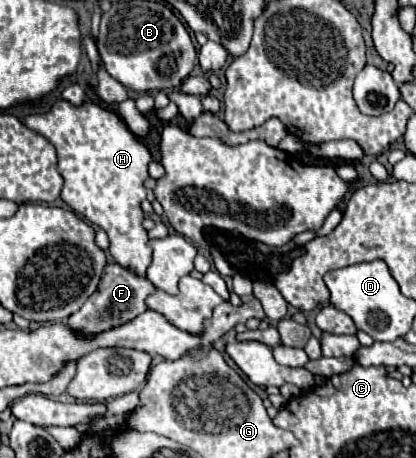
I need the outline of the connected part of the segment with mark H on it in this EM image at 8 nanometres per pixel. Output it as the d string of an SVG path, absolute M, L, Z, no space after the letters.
M58 100L50 112L32 114L24 124L56 146L58 172L64 178L62 200L90 224L104 228L114 260L144 278L152 260L148 234L142 228L144 212L140 208L140 202L146 198L144 180L148 178L148 162L152 160L148 148L116 114L92 102L72 106L66 100Z

